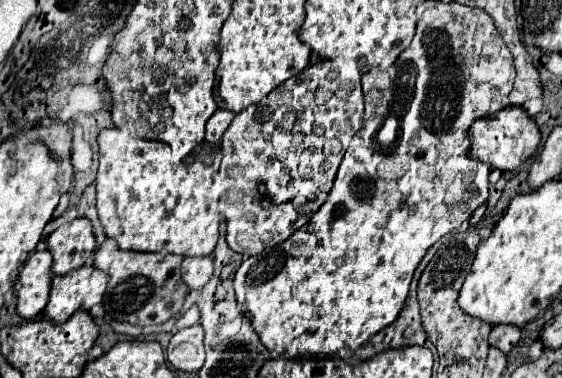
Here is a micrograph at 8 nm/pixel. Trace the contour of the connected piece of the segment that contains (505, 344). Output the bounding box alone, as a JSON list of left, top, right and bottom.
[489,326,521,354]

